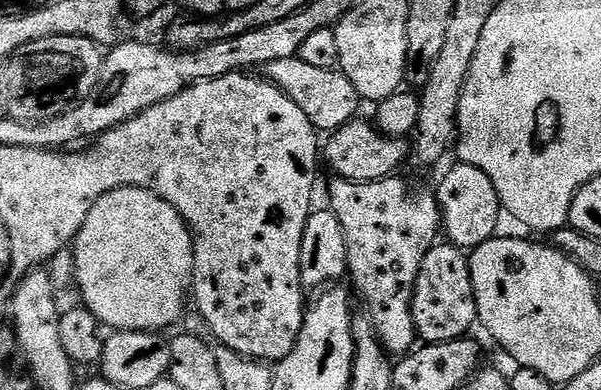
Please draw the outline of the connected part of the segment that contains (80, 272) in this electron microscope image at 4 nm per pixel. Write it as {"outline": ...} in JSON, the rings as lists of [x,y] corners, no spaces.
{"outline":[[[117,188],[113,192],[109,192],[105,196],[101,196],[97,200],[97,204],[93,204],[93,208],[89,212],[89,216],[85,216],[85,224],[81,228],[81,232],[75,237],[73,243],[73,251],[75,250],[75,280],[74,285],[78,287],[82,298],[82,305],[87,311],[104,327],[112,326],[112,331],[121,330],[150,330],[152,332],[166,331],[166,326],[171,326],[180,321],[184,317],[185,309],[183,305],[188,305],[189,291],[193,286],[193,275],[195,272],[195,243],[191,241],[191,229],[187,227],[187,223],[183,221],[182,216],[177,213],[172,206],[165,204],[165,200],[161,200],[161,196],[157,196],[148,190],[141,188]]]}

